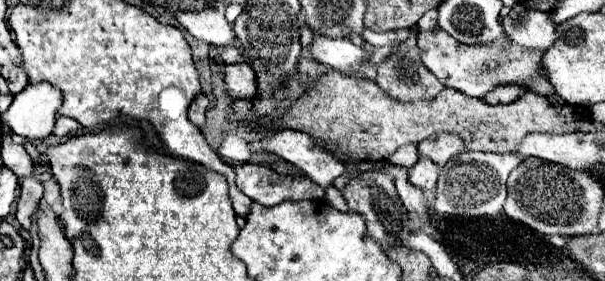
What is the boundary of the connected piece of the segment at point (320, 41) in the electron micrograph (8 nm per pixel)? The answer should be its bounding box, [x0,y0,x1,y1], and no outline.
[311,34,367,72]

